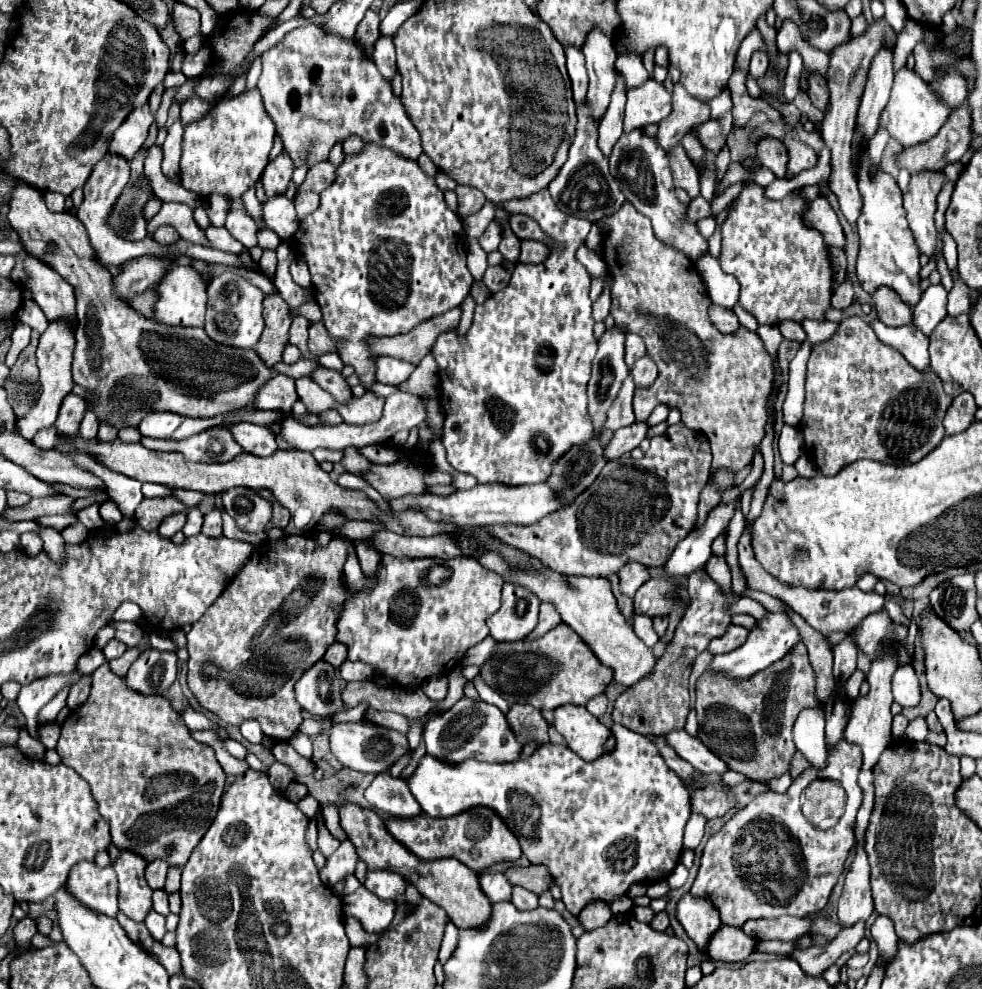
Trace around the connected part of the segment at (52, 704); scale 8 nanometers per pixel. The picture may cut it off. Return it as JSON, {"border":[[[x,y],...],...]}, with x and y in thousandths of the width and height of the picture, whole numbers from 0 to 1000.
{"border":[[[65,694],[43,718],[41,718],[41,722],[39,724],[39,731],[42,730],[54,730],[57,728],[59,721],[65,714],[67,714],[67,704],[69,704],[69,698],[71,698],[71,694]]]}

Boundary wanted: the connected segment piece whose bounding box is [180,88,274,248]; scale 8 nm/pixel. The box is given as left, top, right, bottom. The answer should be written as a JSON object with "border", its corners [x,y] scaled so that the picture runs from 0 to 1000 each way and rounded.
{"border":[[[259,89],[257,93],[248,93],[242,99],[224,103],[212,117],[187,129],[183,186],[206,200],[216,196],[230,198],[234,202],[234,214],[228,229],[251,251],[261,249],[263,231],[248,210],[246,196],[253,190],[257,190],[261,182],[267,178],[273,166],[277,146],[279,125],[269,113],[263,89]]]}

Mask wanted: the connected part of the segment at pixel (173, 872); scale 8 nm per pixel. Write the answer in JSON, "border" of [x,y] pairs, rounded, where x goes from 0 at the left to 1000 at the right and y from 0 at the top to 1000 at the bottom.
{"border":[[[173,878],[173,880],[171,880],[171,886],[169,886],[169,898],[167,898],[171,904],[183,900],[183,884],[185,884],[183,878]]]}

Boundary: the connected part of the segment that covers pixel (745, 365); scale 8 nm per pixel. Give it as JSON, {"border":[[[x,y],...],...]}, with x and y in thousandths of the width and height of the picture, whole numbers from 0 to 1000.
{"border":[[[635,204],[635,208],[625,218],[611,222],[609,229],[617,231],[615,265],[625,283],[621,317],[625,320],[631,332],[650,338],[658,346],[660,358],[670,368],[668,386],[658,394],[646,396],[644,413],[648,425],[656,427],[656,423],[660,423],[670,408],[690,413],[695,419],[695,429],[703,435],[715,437],[721,443],[725,455],[723,475],[741,475],[752,479],[768,465],[768,459],[774,453],[774,447],[780,439],[778,433],[782,427],[782,404],[786,396],[788,370],[776,344],[772,342],[772,338],[766,338],[760,332],[754,332],[749,340],[739,340],[727,332],[721,320],[725,303],[719,299],[719,289],[715,287],[707,265],[695,255],[674,247],[666,239],[662,222],[650,216],[644,206]]]}

